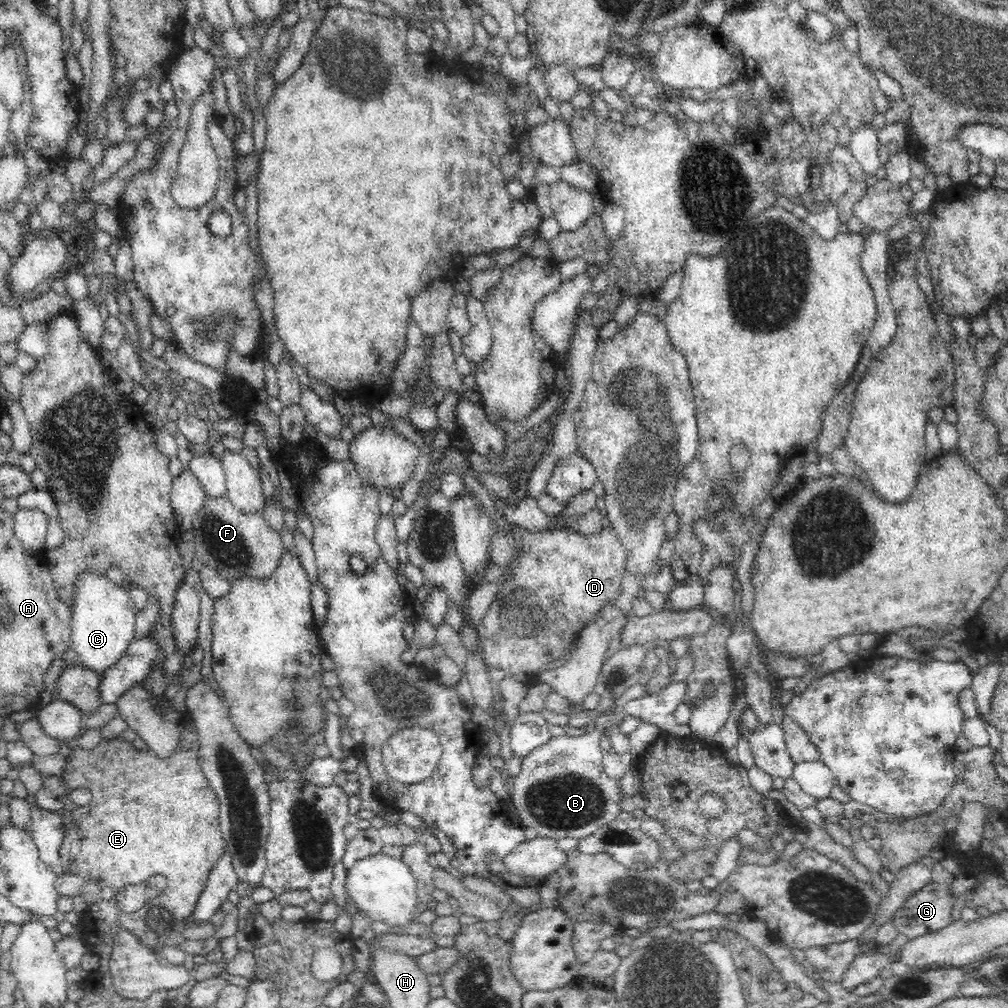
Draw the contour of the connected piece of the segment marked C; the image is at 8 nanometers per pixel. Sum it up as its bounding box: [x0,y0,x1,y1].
[71,569,135,674]

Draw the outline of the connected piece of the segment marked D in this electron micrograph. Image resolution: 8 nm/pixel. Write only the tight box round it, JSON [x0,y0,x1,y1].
[476,522,629,682]

